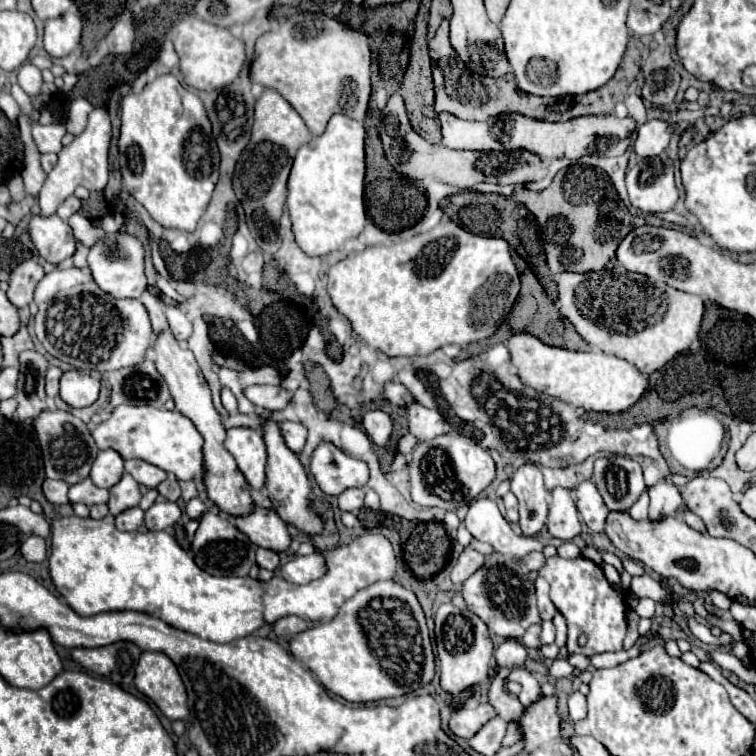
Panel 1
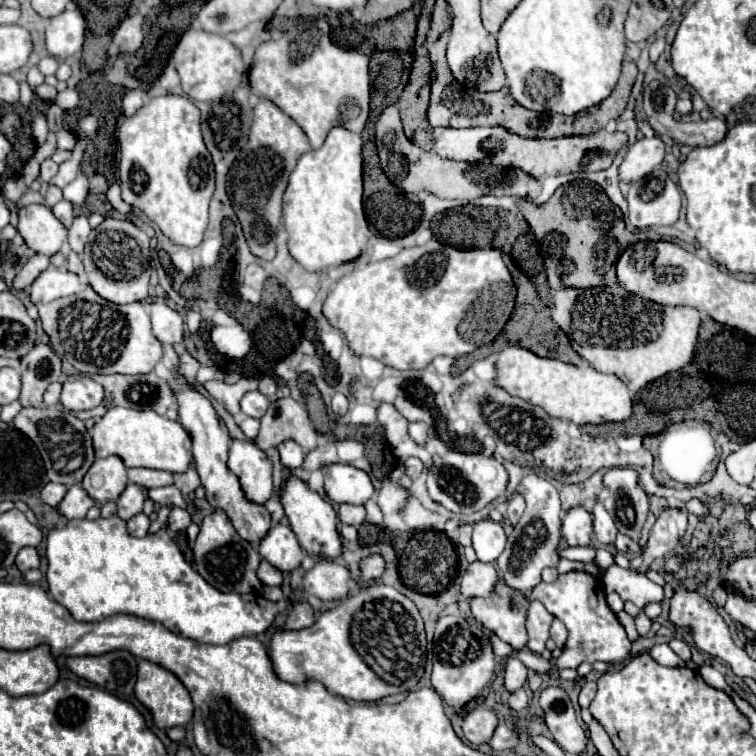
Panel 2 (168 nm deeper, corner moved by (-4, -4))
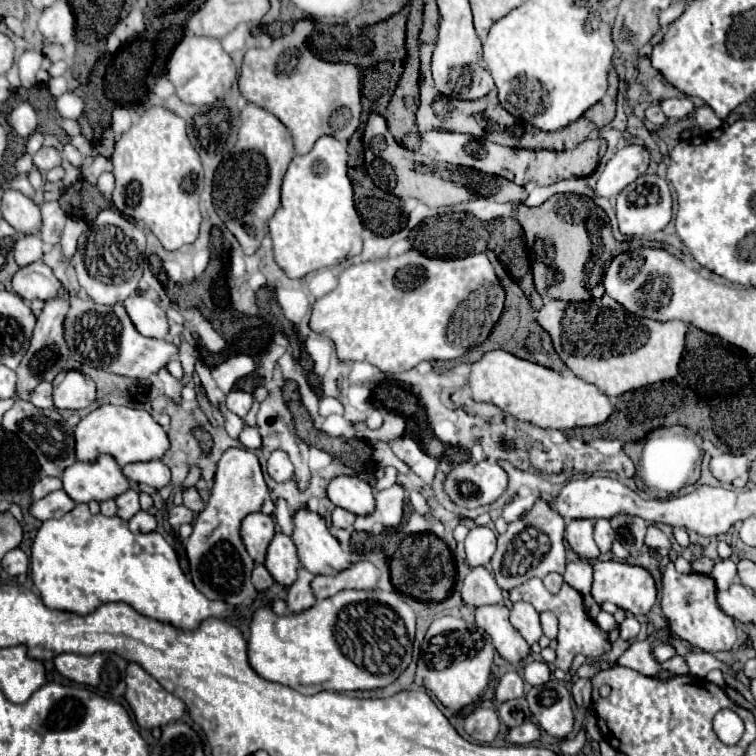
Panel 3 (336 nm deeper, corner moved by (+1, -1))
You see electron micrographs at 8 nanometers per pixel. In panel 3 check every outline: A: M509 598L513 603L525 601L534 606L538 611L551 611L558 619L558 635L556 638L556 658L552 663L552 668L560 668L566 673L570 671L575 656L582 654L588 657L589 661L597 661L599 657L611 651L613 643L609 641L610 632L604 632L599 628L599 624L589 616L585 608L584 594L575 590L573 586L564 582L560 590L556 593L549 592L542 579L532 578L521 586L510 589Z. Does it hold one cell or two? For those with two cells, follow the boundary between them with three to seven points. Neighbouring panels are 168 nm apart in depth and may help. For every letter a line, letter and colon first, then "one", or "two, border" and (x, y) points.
A: one

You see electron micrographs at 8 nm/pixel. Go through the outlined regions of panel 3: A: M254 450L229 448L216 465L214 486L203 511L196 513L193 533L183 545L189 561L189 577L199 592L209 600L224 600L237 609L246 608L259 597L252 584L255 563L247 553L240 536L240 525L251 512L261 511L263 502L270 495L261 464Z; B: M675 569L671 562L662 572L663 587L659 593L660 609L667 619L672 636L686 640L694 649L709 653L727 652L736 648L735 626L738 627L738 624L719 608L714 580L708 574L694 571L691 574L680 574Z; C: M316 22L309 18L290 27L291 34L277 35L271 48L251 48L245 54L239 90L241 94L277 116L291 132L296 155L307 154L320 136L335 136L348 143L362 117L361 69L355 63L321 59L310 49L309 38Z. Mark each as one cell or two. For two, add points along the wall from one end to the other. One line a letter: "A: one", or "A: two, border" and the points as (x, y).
A: one
B: one
C: one

